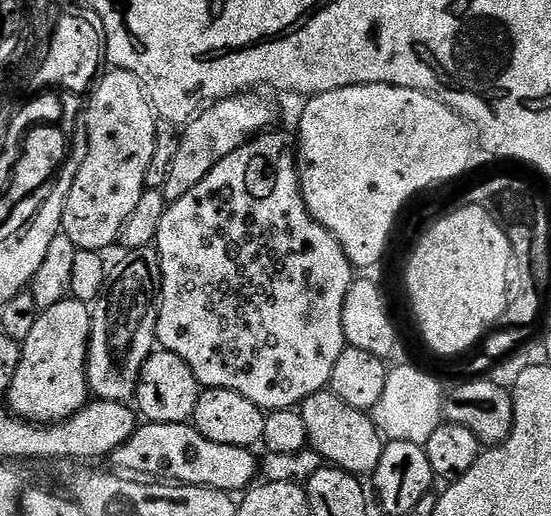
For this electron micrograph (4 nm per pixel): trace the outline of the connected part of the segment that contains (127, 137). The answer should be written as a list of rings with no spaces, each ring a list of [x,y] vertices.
[[[114,68],[109,72],[111,74],[101,75],[100,81],[89,95],[90,107],[86,110],[86,155],[74,174],[74,183],[66,194],[66,203],[62,206],[62,214],[60,213],[61,233],[78,250],[106,252],[113,242],[117,243],[121,239],[128,216],[136,212],[136,204],[140,204],[140,196],[148,188],[146,173],[154,162],[154,145],[158,142],[160,122],[154,107],[150,105],[150,98],[146,95],[142,81],[127,70]]]

